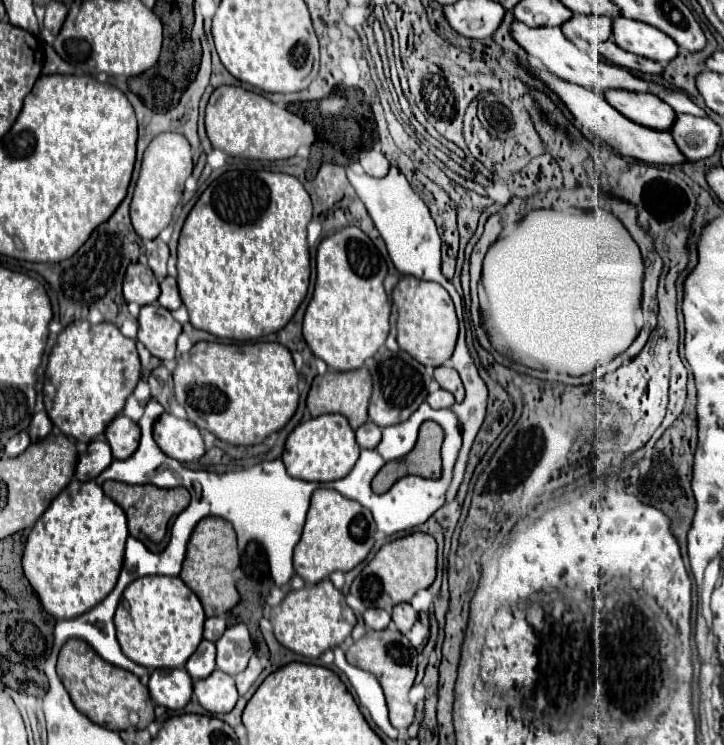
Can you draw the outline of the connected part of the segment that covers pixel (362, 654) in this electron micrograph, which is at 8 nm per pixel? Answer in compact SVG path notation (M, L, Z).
M386 627L382 631L368 631L364 637L354 641L350 649L346 651L346 659L350 665L358 669L366 669L372 673L378 683L382 685L382 691L386 695L386 705L388 705L388 717L392 727L402 729L408 727L414 719L414 707L408 701L408 691L414 683L416 677L416 663L418 663L418 653L412 647L412 643L394 627Z

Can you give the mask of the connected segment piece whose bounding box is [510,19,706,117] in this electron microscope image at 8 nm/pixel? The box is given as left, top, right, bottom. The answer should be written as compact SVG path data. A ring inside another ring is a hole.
M512 21L510 25L510 35L512 39L530 55L530 57L536 57L540 59L540 63L550 71L554 73L556 77L564 79L564 81L570 81L570 83L576 83L576 85L582 85L582 87L588 87L588 89L594 89L596 93L604 93L608 87L618 87L618 89L630 89L630 91L644 91L644 93L652 93L656 97L660 97L664 103L668 103L676 113L690 113L690 115L698 115L698 117L706 117L704 109L700 109L696 103L690 101L690 97L682 91L676 91L672 87L666 87L662 83L656 83L656 81L648 81L648 79L642 79L638 77L636 73L620 67L620 65L612 65L604 59L600 59L600 63L592 61L592 57L584 51L580 51L570 39L564 37L564 33L560 31L560 27L528 27L526 23L522 21Z

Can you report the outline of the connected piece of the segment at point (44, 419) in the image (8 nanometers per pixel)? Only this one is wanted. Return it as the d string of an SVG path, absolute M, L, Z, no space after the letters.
M40 411L40 413L36 413L36 415L32 417L32 423L30 423L28 435L30 435L32 443L34 443L34 441L44 439L44 437L50 433L50 429L52 429L52 423L50 423L46 411Z

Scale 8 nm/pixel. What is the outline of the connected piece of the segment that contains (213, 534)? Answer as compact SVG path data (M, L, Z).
M204 517L190 535L180 579L198 595L206 617L224 615L238 603L240 597L232 577L232 571L238 565L240 565L240 553L236 547L236 535L232 525L220 517Z

